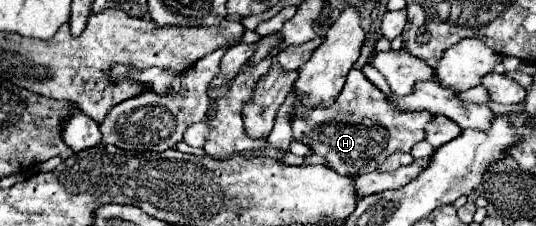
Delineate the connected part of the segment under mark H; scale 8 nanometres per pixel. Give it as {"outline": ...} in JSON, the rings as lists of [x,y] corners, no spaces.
{"outline":[[[351,70],[343,90],[339,92],[339,96],[335,98],[335,102],[331,106],[315,106],[315,108],[307,110],[305,116],[293,116],[291,128],[293,128],[293,138],[299,142],[305,142],[315,154],[323,156],[327,160],[327,166],[331,166],[335,172],[339,172],[343,176],[353,178],[355,174],[375,170],[395,150],[411,152],[411,148],[417,142],[425,140],[425,136],[427,136],[425,126],[431,120],[433,120],[433,116],[429,112],[399,112],[397,108],[391,108],[391,104],[387,104],[385,94],[379,88],[375,88],[361,74],[361,70]]]}

